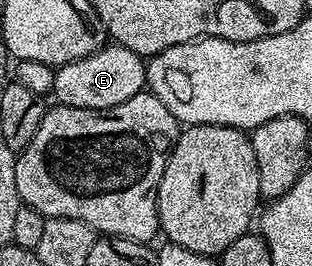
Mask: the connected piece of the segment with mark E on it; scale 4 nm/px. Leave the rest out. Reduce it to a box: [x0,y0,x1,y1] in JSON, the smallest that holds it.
[51,45,146,111]

